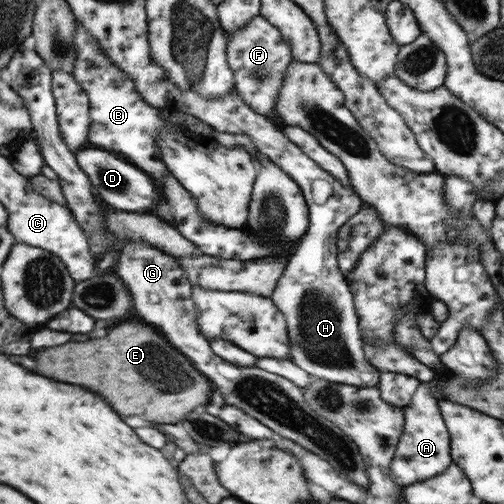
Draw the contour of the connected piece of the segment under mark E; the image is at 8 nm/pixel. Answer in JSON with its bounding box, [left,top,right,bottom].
[33,322,215,424]

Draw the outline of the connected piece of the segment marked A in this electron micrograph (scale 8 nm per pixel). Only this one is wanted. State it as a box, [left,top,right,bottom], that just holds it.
[389,382,452,490]

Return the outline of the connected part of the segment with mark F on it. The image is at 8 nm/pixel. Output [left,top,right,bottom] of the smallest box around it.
[226,14,294,130]

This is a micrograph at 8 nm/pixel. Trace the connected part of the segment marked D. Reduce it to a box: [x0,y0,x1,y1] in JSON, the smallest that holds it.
[74,147,158,214]

